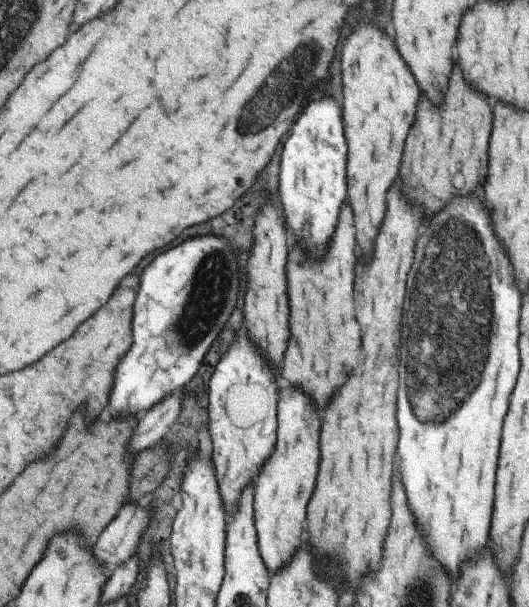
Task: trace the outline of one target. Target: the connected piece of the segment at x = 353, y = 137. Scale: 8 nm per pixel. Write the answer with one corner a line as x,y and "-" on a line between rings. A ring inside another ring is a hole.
359,24
343,42
339,62
343,80
341,118
347,142
347,200
355,224
355,244
369,258
383,220
385,194
397,178
403,140
413,122
419,90
389,38
369,24

